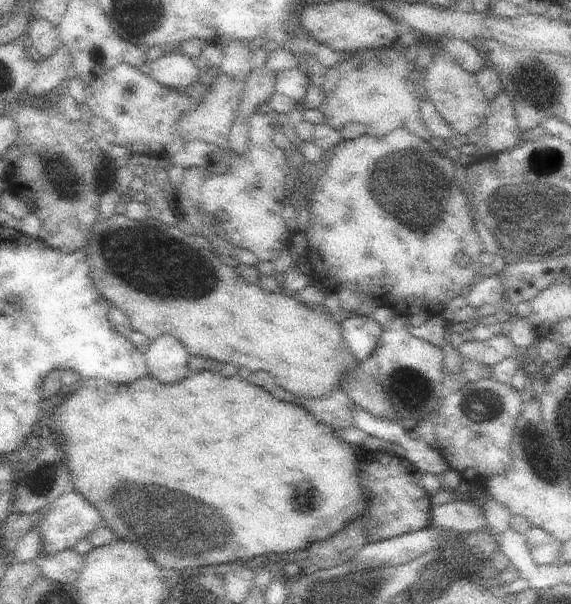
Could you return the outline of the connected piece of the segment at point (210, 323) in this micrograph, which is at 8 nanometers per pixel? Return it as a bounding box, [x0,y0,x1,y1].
[85,210,399,424]

